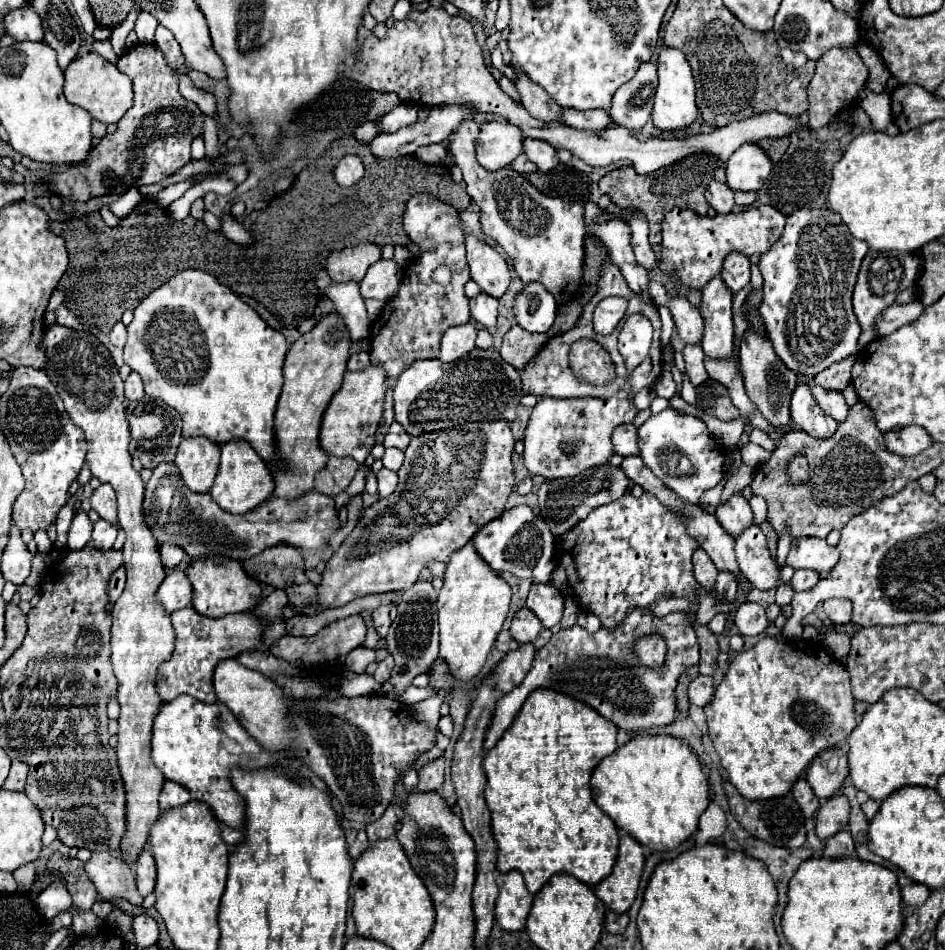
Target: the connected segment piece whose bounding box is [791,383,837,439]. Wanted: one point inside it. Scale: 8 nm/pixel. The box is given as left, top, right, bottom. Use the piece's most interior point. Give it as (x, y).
(806, 413)

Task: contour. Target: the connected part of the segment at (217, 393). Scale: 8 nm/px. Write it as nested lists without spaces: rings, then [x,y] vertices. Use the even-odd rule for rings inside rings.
[[[187,269],[175,277],[171,277],[163,287],[159,287],[159,291],[151,291],[151,295],[147,295],[147,299],[143,299],[143,303],[139,303],[139,307],[133,313],[133,321],[127,327],[127,343],[123,349],[123,361],[137,371],[143,377],[145,383],[145,393],[153,399],[161,399],[165,401],[169,407],[175,407],[183,419],[183,437],[209,437],[215,443],[227,443],[233,437],[243,437],[245,441],[251,443],[251,447],[267,461],[271,463],[275,459],[275,443],[273,443],[273,411],[279,399],[279,389],[283,385],[283,361],[285,361],[285,353],[287,353],[287,343],[285,337],[271,329],[245,301],[241,301],[235,293],[229,291],[229,287],[221,285],[213,275],[207,275],[205,271],[199,269]]]

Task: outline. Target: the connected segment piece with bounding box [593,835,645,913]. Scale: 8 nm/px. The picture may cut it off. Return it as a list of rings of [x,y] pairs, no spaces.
[[[623,835],[611,875],[593,887],[595,895],[615,913],[625,913],[631,907],[637,895],[643,861],[643,847],[635,843],[631,835]]]

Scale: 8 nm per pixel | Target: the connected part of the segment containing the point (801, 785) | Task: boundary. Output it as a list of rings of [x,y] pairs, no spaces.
[[[799,777],[791,789],[795,801],[799,803],[801,811],[805,813],[805,817],[813,817],[815,811],[819,809],[819,797],[813,793],[813,789],[809,787],[809,783],[805,781],[805,777]]]

